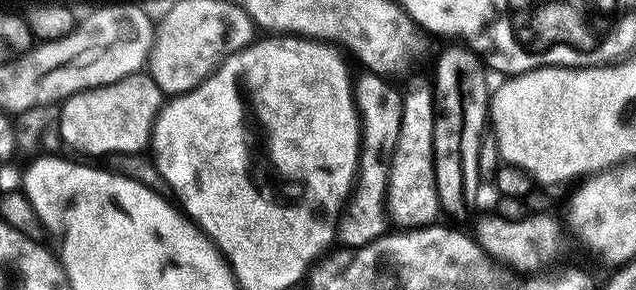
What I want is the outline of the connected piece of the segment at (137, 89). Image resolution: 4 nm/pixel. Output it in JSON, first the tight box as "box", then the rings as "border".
{"box":[57,73,163,156],"border":[[[149,73],[130,74],[118,82],[97,86],[65,99],[58,112],[60,132],[57,137],[66,141],[78,156],[138,156],[149,147],[150,138],[154,134],[154,122],[163,105],[162,89],[156,80],[150,78]]]}

